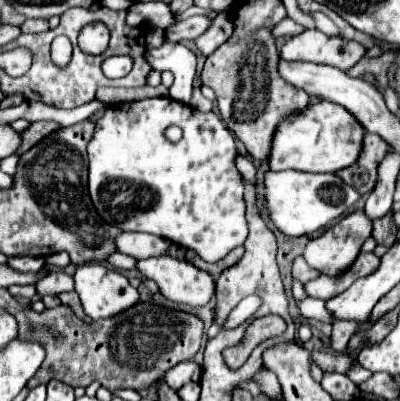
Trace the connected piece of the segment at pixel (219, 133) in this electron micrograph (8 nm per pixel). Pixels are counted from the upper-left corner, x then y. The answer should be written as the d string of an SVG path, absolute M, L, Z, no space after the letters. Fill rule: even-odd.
M153 97L153 99L143 99L143 101L133 101L133 103L119 103L119 105L111 105L105 109L105 115L97 121L95 127L95 135L87 145L87 153L89 153L89 195L91 201L97 209L97 213L109 223L119 227L121 231L145 231L145 233L153 233L165 239L171 239L173 243L185 247L185 249L193 249L199 253L201 259L205 261L219 261L223 259L229 251L233 251L235 247L243 245L245 237L247 237L247 221L245 221L245 201L243 201L243 177L239 173L239 169L235 167L235 157L237 157L237 147L235 147L235 137L233 133L225 127L225 123L221 121L219 115L215 115L213 111L203 113L197 111L185 103L177 103L171 97ZM169 125L179 125L183 129L183 137L177 143L171 143L165 139L163 131Z

